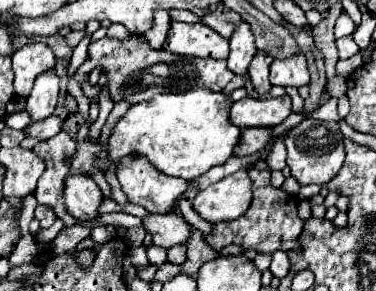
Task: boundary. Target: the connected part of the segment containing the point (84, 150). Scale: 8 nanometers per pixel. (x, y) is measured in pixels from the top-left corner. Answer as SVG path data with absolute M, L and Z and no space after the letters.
M195 88L183 94L155 94L149 102L141 102L131 106L113 126L109 138L105 142L95 140L91 142L89 138L77 142L77 150L71 156L71 172L81 172L81 174L93 174L93 168L107 172L107 166L115 166L119 168L119 160L125 156L143 156L147 158L159 172L163 172L165 176L173 176L173 178L183 178L187 182L195 180L197 176L205 174L211 166L219 166L223 162L227 162L227 158L231 158L233 148L239 142L241 136L241 128L235 128L229 120L229 98L223 92L211 92L207 88Z

